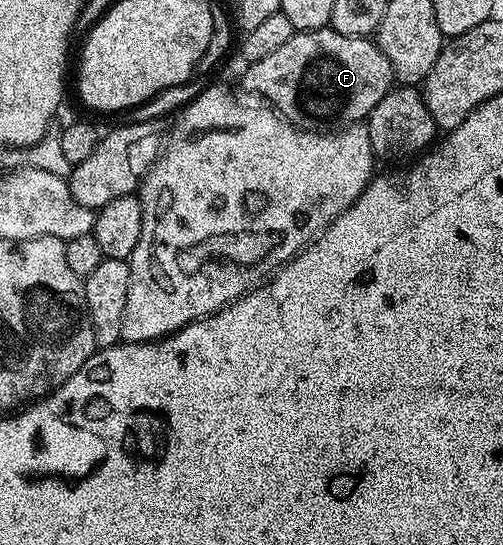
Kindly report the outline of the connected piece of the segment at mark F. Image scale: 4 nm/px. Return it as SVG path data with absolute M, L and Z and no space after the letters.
M328 26L310 32L294 31L293 37L281 49L267 54L267 58L259 62L249 64L246 69L245 77L241 80L242 86L270 100L265 102L272 105L289 123L306 130L340 130L350 124L362 123L371 110L379 106L379 98L383 98L395 84L391 62L376 42L364 36L339 34Z

